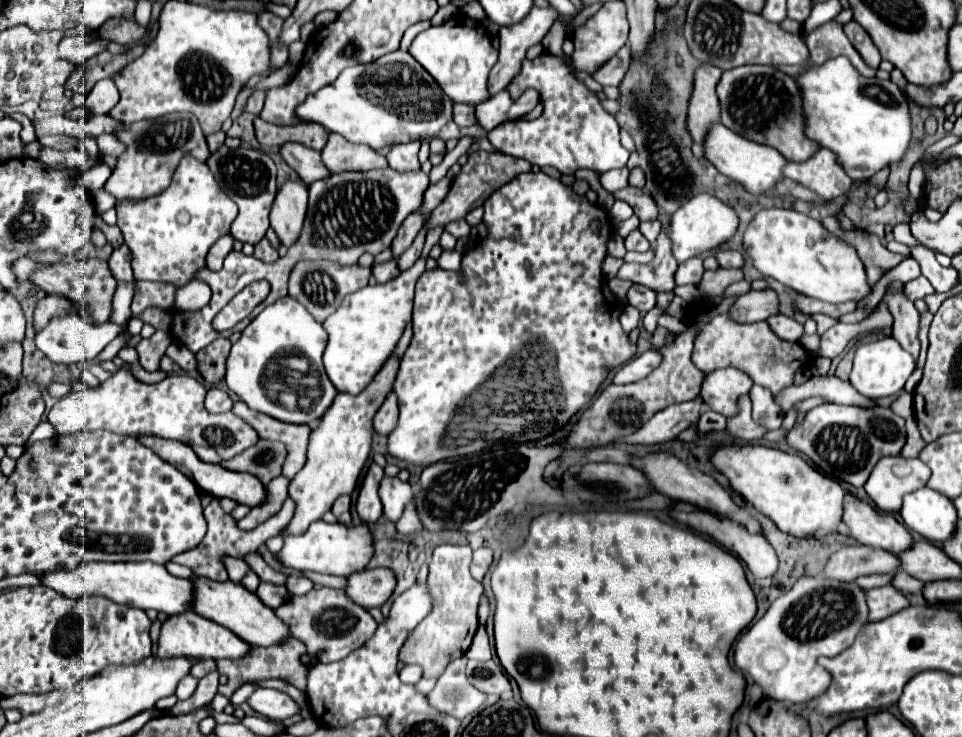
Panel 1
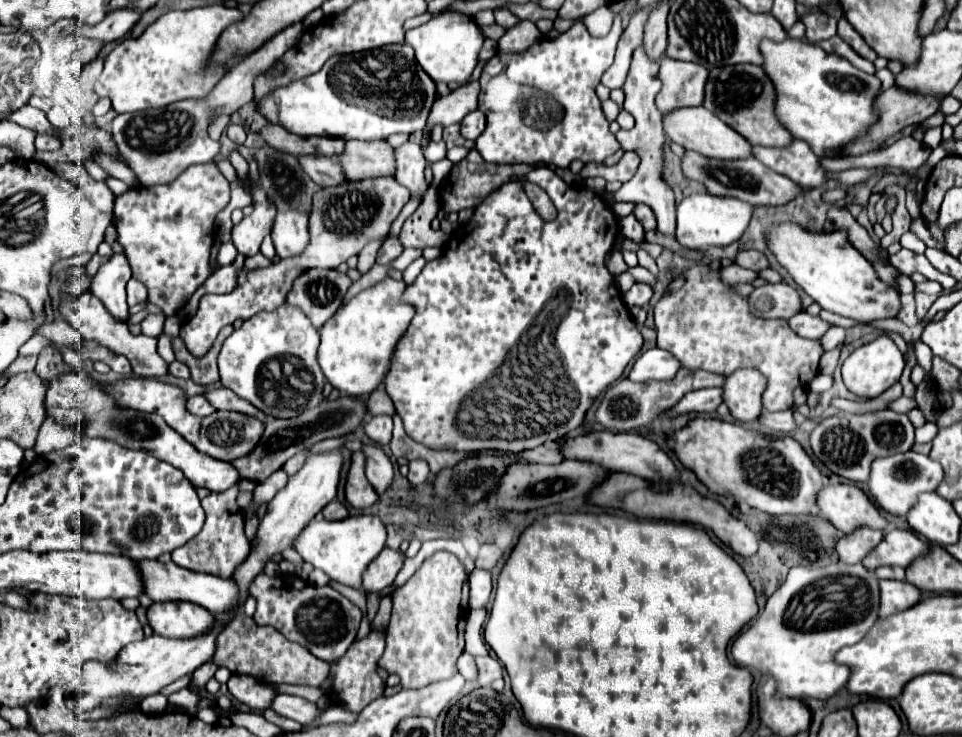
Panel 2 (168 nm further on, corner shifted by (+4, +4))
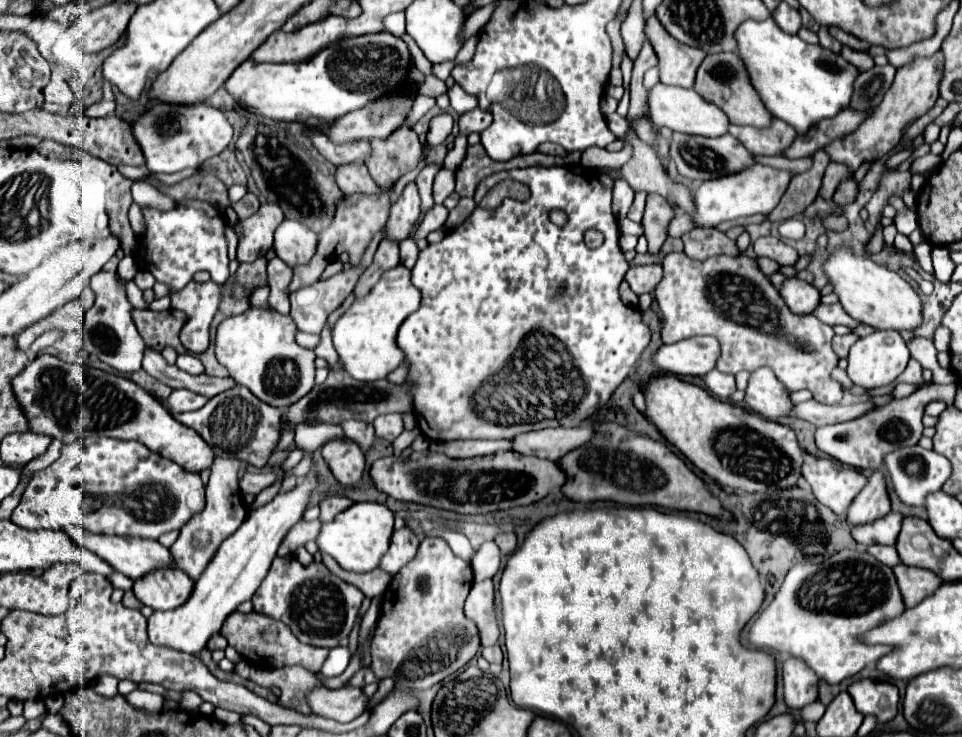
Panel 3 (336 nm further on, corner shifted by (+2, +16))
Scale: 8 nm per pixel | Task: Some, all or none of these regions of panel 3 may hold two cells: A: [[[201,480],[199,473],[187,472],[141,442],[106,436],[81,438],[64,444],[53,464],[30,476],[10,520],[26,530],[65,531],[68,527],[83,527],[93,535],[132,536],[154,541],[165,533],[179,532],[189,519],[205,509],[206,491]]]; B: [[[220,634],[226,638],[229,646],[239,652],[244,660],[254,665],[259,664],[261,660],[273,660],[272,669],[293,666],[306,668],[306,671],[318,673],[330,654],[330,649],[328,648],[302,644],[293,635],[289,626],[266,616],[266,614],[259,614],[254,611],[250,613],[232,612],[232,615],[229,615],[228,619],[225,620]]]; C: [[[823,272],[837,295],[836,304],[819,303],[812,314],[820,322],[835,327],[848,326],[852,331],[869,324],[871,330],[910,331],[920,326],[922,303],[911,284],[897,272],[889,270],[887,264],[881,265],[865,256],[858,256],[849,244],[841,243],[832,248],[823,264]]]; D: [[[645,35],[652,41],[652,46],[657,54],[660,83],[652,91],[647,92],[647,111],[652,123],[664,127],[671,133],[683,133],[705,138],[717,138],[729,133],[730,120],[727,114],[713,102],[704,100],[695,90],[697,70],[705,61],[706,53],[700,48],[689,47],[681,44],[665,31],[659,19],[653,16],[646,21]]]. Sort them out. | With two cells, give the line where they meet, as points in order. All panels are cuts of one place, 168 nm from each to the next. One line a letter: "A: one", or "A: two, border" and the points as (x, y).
A: one
B: one
C: two, border (838, 300), (840, 305), (860, 325)
D: two, border (660, 83), (676, 85), (691, 89)

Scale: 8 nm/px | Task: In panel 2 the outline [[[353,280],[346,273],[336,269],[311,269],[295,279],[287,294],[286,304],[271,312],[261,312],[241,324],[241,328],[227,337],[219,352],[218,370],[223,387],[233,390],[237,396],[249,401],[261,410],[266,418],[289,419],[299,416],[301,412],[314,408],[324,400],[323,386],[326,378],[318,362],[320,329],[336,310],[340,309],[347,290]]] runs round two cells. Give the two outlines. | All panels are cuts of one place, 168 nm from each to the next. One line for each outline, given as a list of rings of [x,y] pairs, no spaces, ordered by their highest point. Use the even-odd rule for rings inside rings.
[[[311,269],[295,279],[287,294],[286,303],[299,308],[320,330],[336,310],[340,309],[353,280],[336,269]]]
[[[283,304],[271,312],[261,312],[241,324],[241,328],[226,338],[219,352],[218,370],[223,387],[233,390],[237,396],[249,401],[261,410],[266,418],[289,419],[314,408],[324,400],[323,386],[326,378],[318,362],[320,331],[300,312],[299,308]]]

